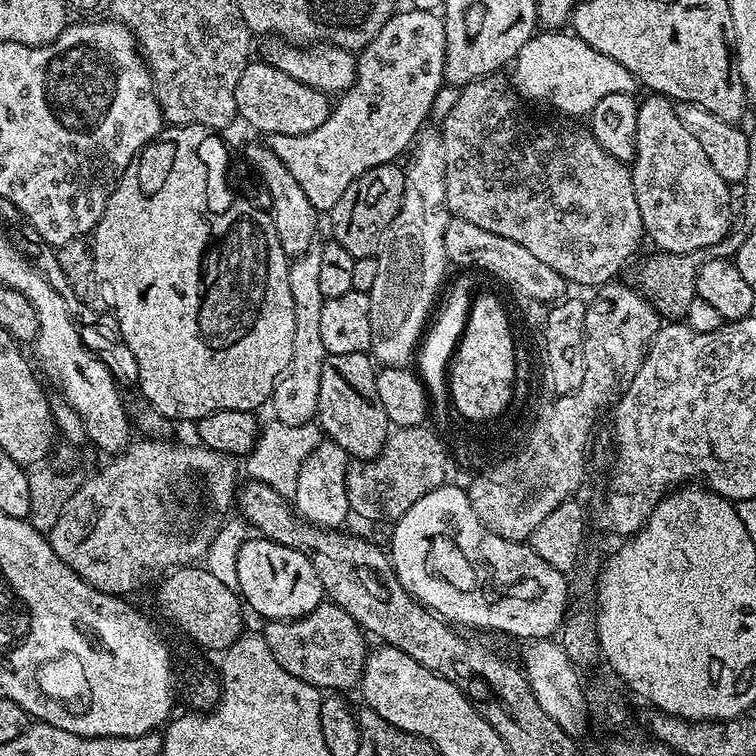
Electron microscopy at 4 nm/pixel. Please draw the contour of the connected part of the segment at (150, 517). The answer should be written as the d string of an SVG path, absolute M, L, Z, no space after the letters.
M168 438L140 439L144 440L138 441L137 444L136 441L129 443L124 451L115 453L109 459L112 461L101 472L96 472L93 476L91 473L85 479L84 485L76 491L74 498L70 498L70 502L66 502L66 510L62 510L62 518L58 518L58 522L54 525L54 530L50 534L54 554L58 558L62 558L62 562L66 562L66 566L70 566L70 570L74 570L90 586L94 586L103 592L109 592L111 596L127 597L128 592L134 591L147 578L148 572L161 571L160 573L163 573L165 570L175 570L181 566L192 566L203 561L207 557L208 547L212 545L212 539L215 538L222 527L220 516L227 514L228 507L231 504L233 507L238 496L238 483L236 484L237 457L227 456L218 450L210 450L196 442L193 442L193 444L171 444L170 441L164 440Z

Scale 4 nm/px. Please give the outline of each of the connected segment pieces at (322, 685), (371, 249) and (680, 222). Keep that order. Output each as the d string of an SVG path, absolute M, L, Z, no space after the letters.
M325 602L310 614L298 616L295 620L274 620L263 626L262 635L270 654L274 654L274 658L278 658L278 666L294 674L294 678L302 678L302 682L321 690L355 689L359 685L370 645L364 641L364 629L358 621L350 618L350 614L346 614L346 610Z
M393 162L374 166L374 170L366 170L350 186L346 186L346 194L338 198L333 206L332 232L335 243L346 246L350 254L358 256L375 256L380 249L380 235L388 229L390 222L398 214L404 197L404 168Z
M648 94L645 97L645 100L639 101L636 156L630 161L634 198L638 202L638 214L642 214L644 235L656 243L655 247L659 251L674 254L697 252L714 246L714 242L722 242L734 223L734 216L730 212L728 184L722 174L710 166L710 158L706 158L706 150L702 150L698 138L694 138L694 134L682 126L682 118L678 118L676 113L677 105L659 94Z

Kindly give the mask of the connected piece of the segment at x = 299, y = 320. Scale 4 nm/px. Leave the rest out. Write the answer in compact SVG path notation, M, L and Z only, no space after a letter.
M319 251L306 252L295 257L288 265L290 294L294 294L294 354L290 366L272 391L272 416L286 425L300 426L316 420L318 386L322 386L322 362L326 355L322 346L322 306L324 295L318 286Z

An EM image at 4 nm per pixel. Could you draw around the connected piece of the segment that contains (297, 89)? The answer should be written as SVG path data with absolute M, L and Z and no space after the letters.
M250 62L246 70L242 70L242 78L238 78L238 90L234 90L237 117L268 136L297 136L310 134L310 130L318 130L318 126L322 126L322 122L326 122L328 117L328 100L325 93L298 82L298 78L290 78L290 74L267 62Z

